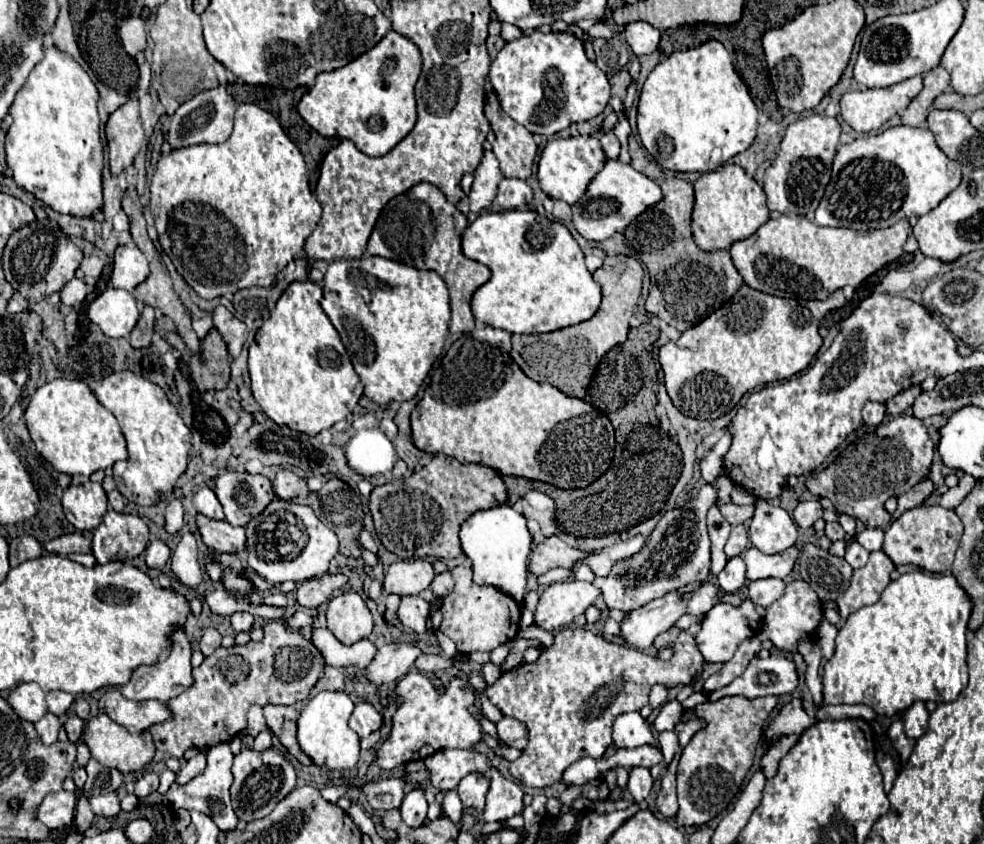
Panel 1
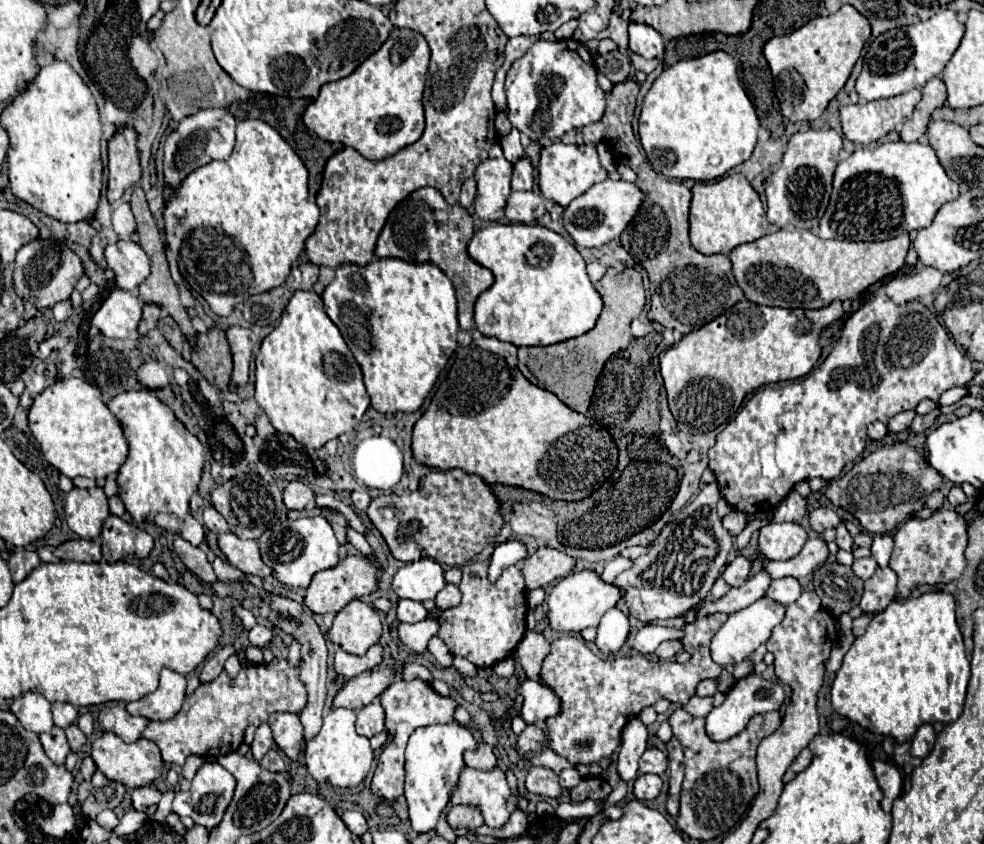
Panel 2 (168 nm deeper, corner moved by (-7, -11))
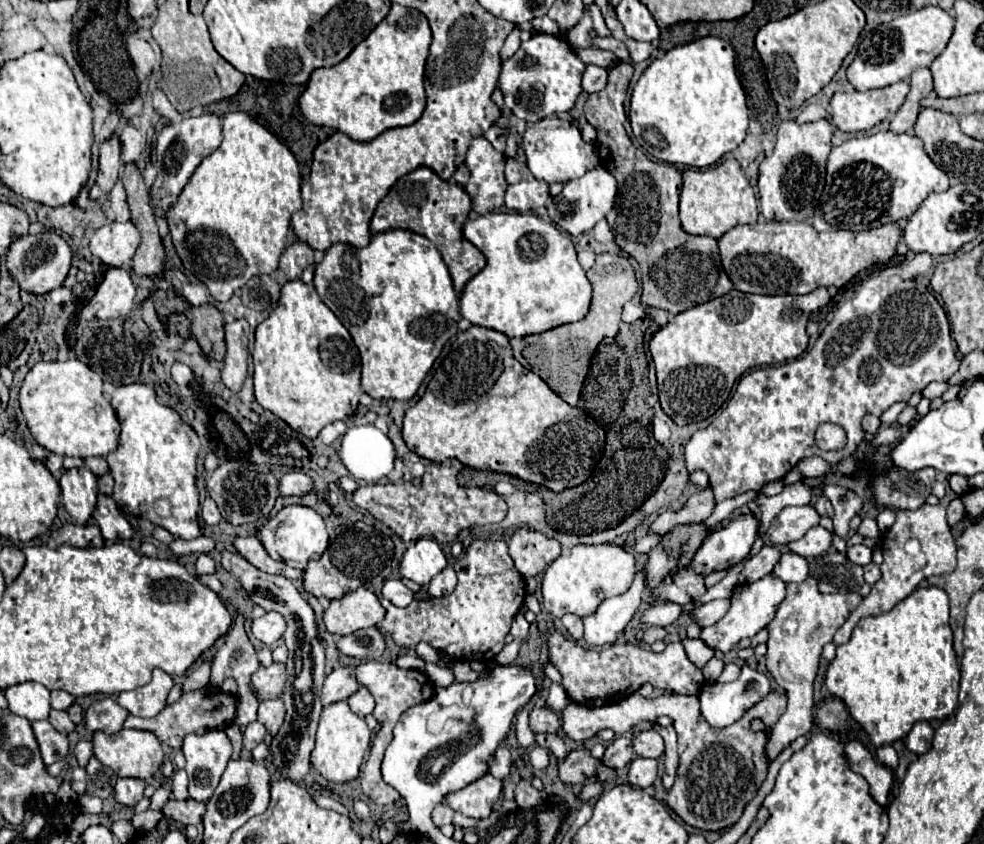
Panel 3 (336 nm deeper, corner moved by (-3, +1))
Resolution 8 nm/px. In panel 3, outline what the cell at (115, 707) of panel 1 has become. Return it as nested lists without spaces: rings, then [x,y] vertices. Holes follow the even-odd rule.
[[[107,696],[103,700],[93,702],[85,710],[85,728],[89,732],[105,732],[105,734],[115,734],[123,728],[125,718],[129,712],[121,708],[113,697]]]

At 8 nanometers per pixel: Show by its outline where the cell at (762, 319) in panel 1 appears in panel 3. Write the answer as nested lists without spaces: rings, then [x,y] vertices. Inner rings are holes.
[[[817,288],[805,296],[759,296],[745,294],[739,290],[731,290],[725,296],[689,308],[687,312],[679,312],[673,322],[667,322],[659,332],[649,340],[649,350],[653,356],[653,364],[657,368],[659,382],[659,402],[663,412],[677,424],[685,426],[691,422],[701,422],[713,416],[729,398],[735,380],[749,368],[779,364],[791,358],[799,358],[805,348],[809,336],[805,334],[805,326],[809,322],[809,314],[819,310],[829,302],[827,288]]]

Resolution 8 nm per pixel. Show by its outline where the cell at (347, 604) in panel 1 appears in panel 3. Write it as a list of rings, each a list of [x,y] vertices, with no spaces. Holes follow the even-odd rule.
[[[357,588],[341,600],[331,600],[331,606],[323,614],[323,622],[331,634],[345,636],[379,624],[383,616],[385,608],[379,598],[367,588]]]

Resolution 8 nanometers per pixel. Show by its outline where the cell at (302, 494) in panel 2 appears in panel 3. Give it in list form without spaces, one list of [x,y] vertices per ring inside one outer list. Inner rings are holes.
[[[287,472],[279,482],[279,490],[283,496],[303,496],[313,490],[313,480],[305,472]]]

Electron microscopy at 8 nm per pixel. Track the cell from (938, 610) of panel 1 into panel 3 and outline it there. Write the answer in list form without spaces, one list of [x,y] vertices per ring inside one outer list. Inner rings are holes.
[[[937,586],[919,588],[901,600],[893,610],[859,620],[849,642],[837,646],[837,656],[827,668],[825,684],[833,696],[845,702],[847,710],[865,728],[875,748],[905,738],[915,722],[943,720],[955,712],[959,692],[959,660],[953,652],[947,592]]]

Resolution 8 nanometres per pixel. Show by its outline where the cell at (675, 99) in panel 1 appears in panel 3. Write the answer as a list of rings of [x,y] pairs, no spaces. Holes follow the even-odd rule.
[[[705,36],[691,44],[675,46],[663,58],[653,60],[631,92],[629,122],[637,142],[651,156],[669,164],[705,168],[715,164],[723,154],[735,150],[747,134],[749,110],[745,92],[735,72],[735,52],[731,44],[717,36]]]

